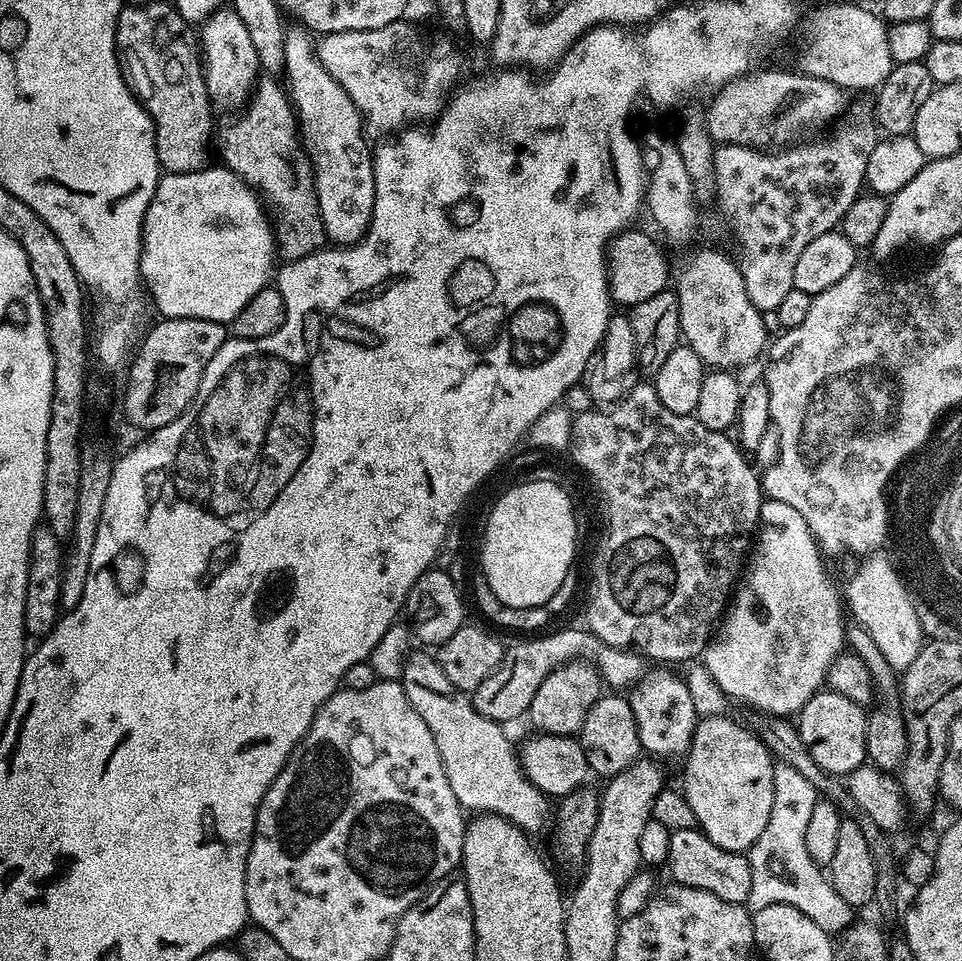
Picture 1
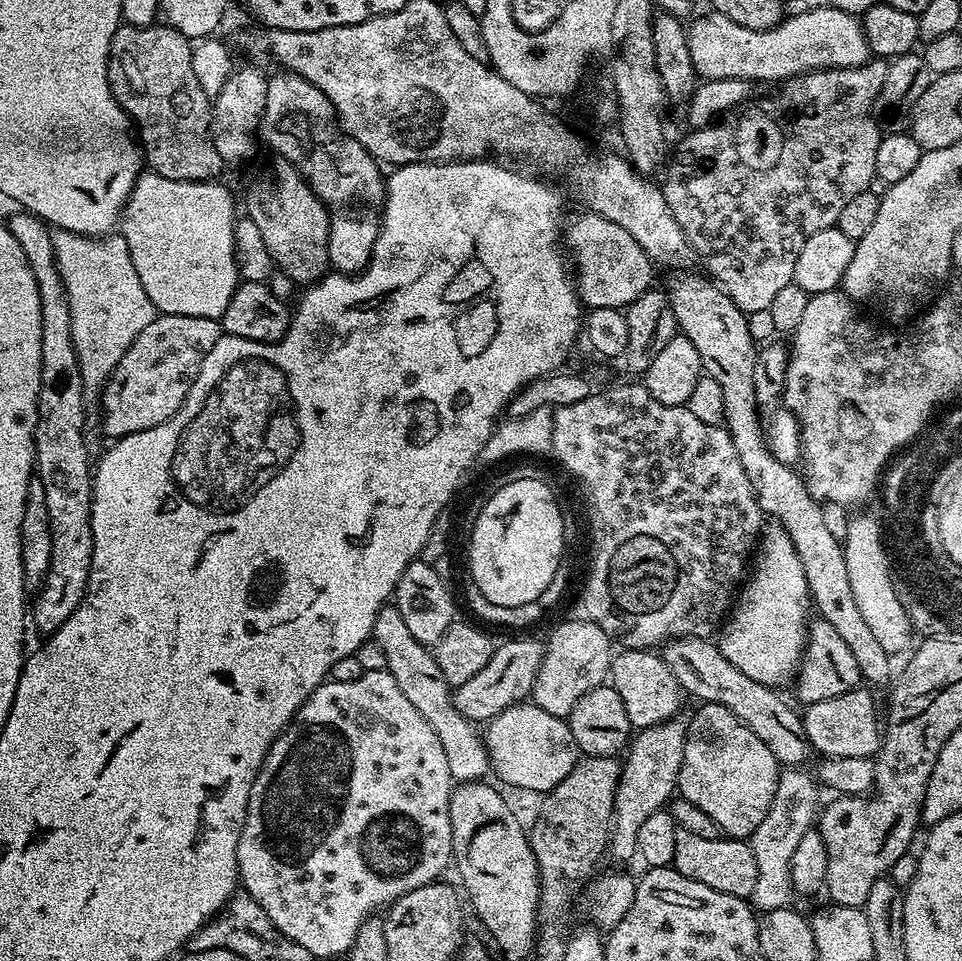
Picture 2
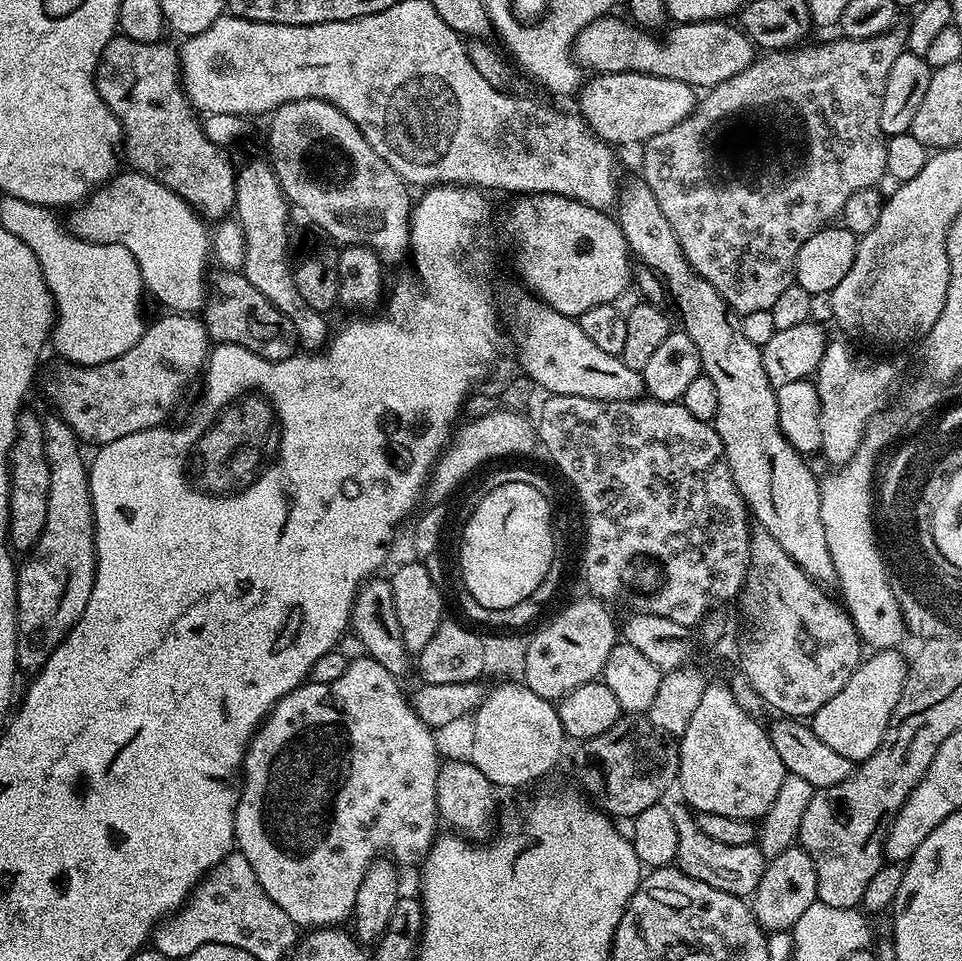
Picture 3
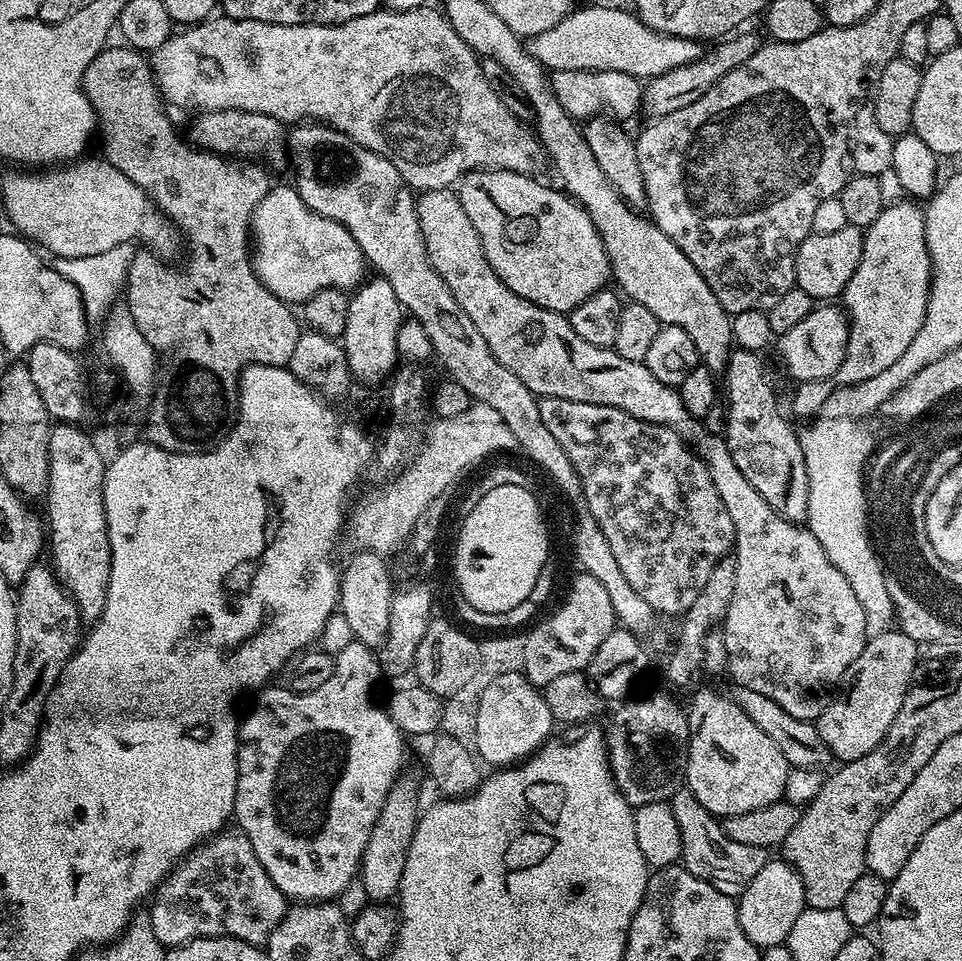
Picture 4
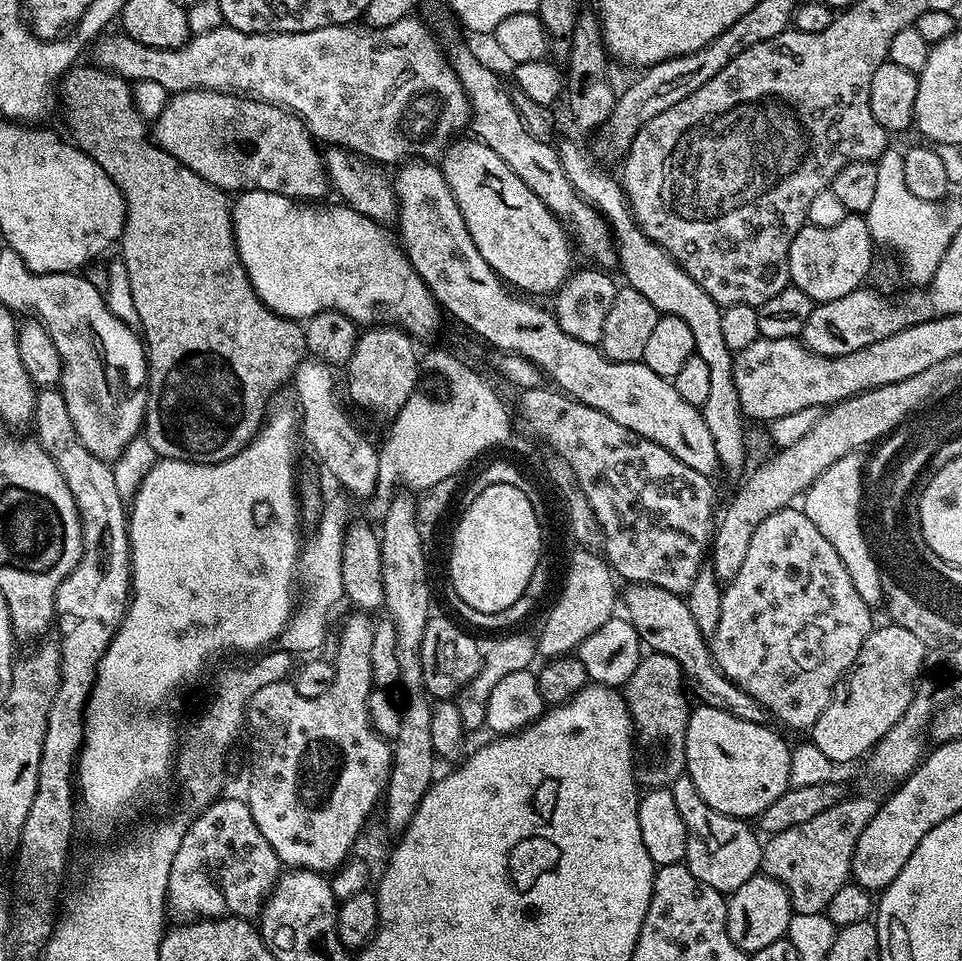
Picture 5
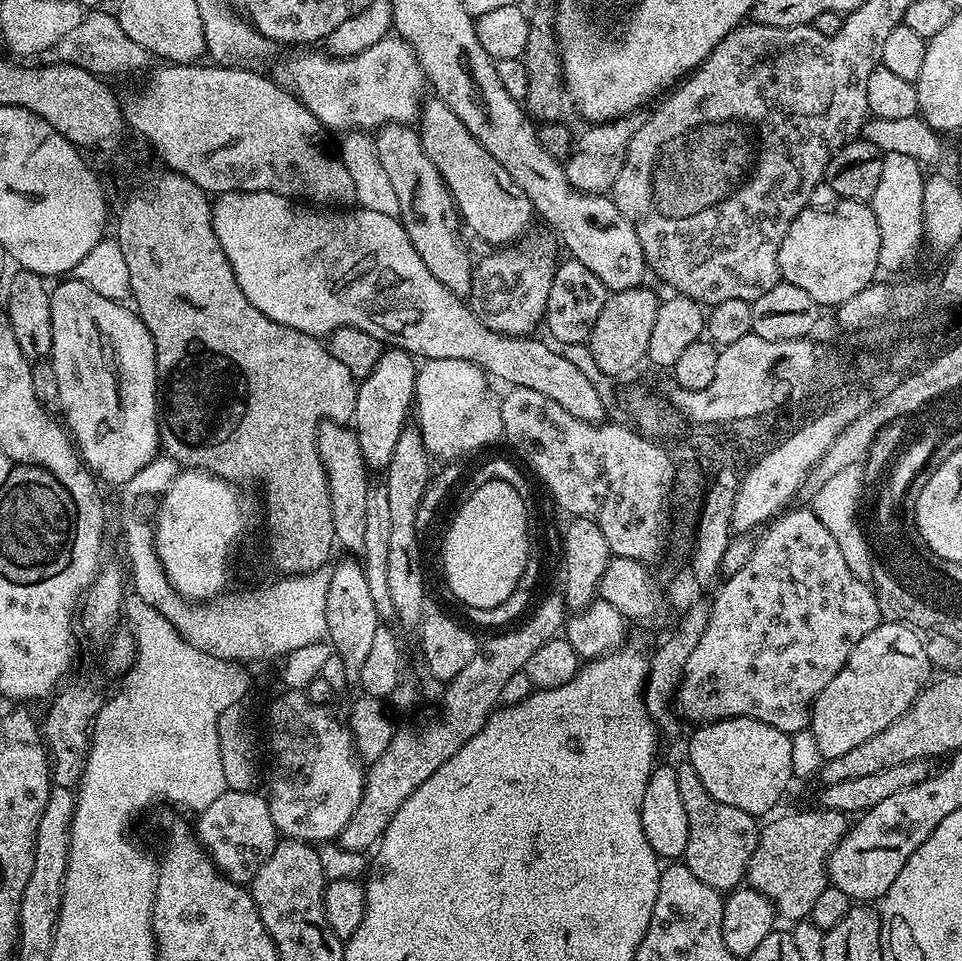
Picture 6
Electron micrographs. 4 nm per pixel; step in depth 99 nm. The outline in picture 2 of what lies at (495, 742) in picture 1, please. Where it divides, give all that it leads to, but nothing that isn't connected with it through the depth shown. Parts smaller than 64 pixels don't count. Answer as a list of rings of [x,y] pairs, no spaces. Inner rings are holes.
[[[385,606],[378,618],[374,618],[371,639],[382,646],[382,654],[386,654],[386,670],[394,678],[394,682],[398,682],[398,690],[406,694],[414,710],[418,710],[418,714],[422,714],[422,718],[430,722],[434,734],[438,734],[438,742],[442,742],[442,750],[446,750],[446,762],[450,766],[453,781],[467,782],[487,777],[490,765],[488,752],[484,749],[483,735],[473,721],[458,714],[452,701],[453,689],[446,682],[429,645],[418,642],[418,638],[410,634],[406,622],[402,622],[402,614],[394,606]]]

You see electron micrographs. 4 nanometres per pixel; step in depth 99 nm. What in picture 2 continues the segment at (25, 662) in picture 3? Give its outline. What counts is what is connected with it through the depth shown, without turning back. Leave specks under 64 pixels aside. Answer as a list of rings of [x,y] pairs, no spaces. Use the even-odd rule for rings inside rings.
[[[16,210],[6,227],[10,234],[22,246],[22,254],[26,254],[30,270],[34,274],[34,282],[38,286],[38,298],[42,310],[42,366],[40,367],[40,393],[38,394],[38,420],[36,421],[36,463],[35,475],[46,490],[46,511],[50,513],[50,570],[46,574],[43,584],[35,593],[36,601],[30,604],[30,620],[36,623],[36,628],[43,634],[57,632],[74,614],[74,610],[82,602],[84,591],[88,589],[90,566],[92,565],[92,551],[94,538],[92,537],[92,478],[93,465],[88,464],[88,444],[84,441],[84,414],[86,407],[83,402],[83,380],[79,369],[78,354],[75,353],[74,339],[71,333],[70,303],[67,301],[66,287],[63,286],[62,276],[55,262],[54,242],[49,225],[39,216],[30,212]]]

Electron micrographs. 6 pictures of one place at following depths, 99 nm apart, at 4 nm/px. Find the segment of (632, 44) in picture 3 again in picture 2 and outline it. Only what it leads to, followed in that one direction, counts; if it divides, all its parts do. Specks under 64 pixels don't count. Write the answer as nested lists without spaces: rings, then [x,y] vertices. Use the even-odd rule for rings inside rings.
[[[830,7],[793,13],[769,31],[749,30],[714,11],[698,16],[687,31],[688,49],[697,75],[704,80],[783,82],[826,68],[857,68],[871,57],[863,23],[853,13]]]

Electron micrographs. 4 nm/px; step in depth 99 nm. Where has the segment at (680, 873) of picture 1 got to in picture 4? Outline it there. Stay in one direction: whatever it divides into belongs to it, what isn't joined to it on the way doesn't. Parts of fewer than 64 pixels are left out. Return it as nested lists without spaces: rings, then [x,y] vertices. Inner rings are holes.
[[[688,787],[679,788],[672,795],[674,819],[678,822],[678,834],[682,834],[682,854],[680,860],[694,878],[702,878],[702,882],[710,882],[714,890],[722,894],[738,898],[746,890],[746,886],[762,870],[762,866],[770,859],[769,853],[758,846],[742,846],[742,842],[734,842],[734,838],[726,838],[723,823],[694,798]]]

